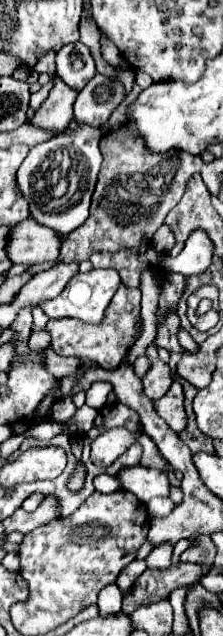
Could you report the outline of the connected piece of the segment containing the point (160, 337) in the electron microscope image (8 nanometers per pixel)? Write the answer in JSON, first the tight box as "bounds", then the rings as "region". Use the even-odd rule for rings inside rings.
{"bounds":[155,310,183,352],"region":[[[167,310],[159,322],[159,332],[157,332],[155,344],[161,348],[167,348],[169,352],[183,352],[179,346],[177,334],[179,334],[179,316],[173,314],[171,310]]]}

